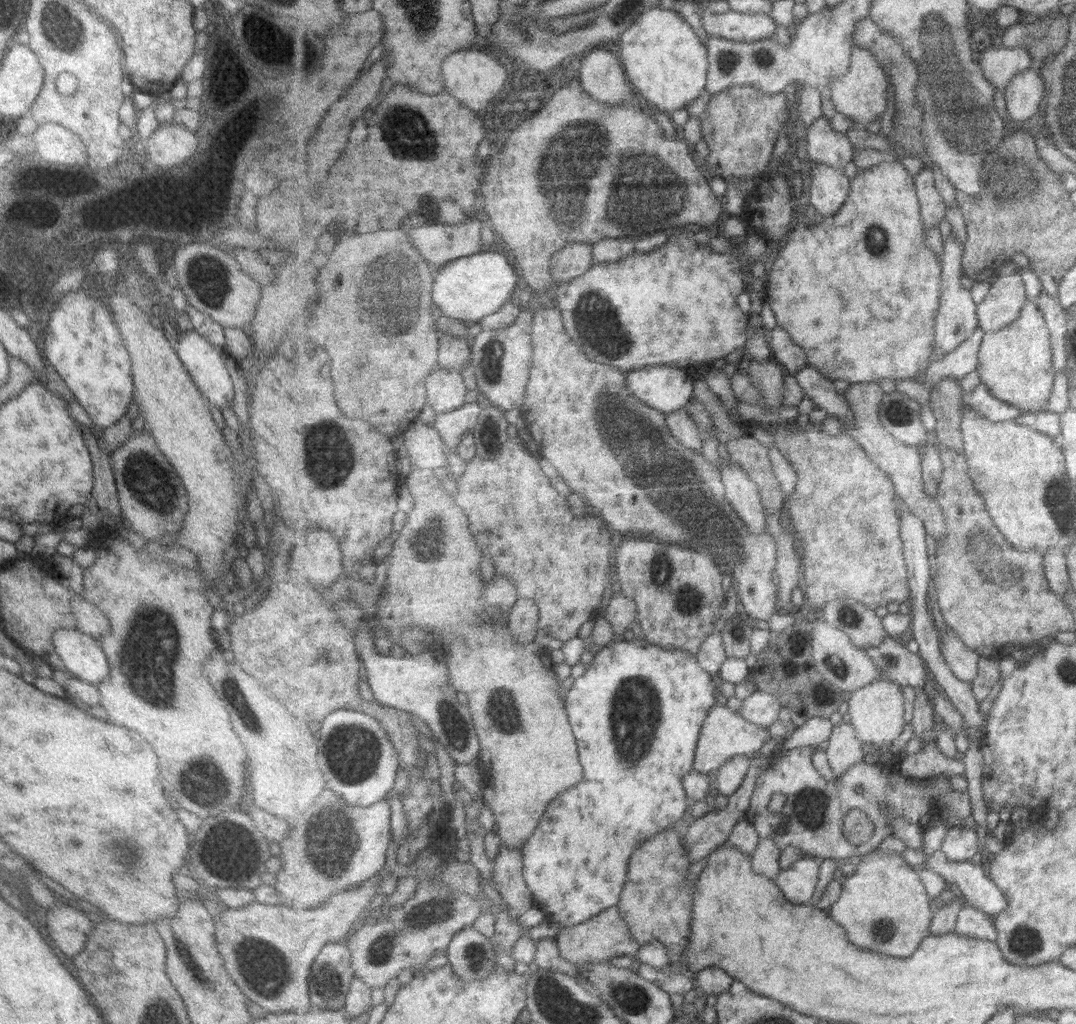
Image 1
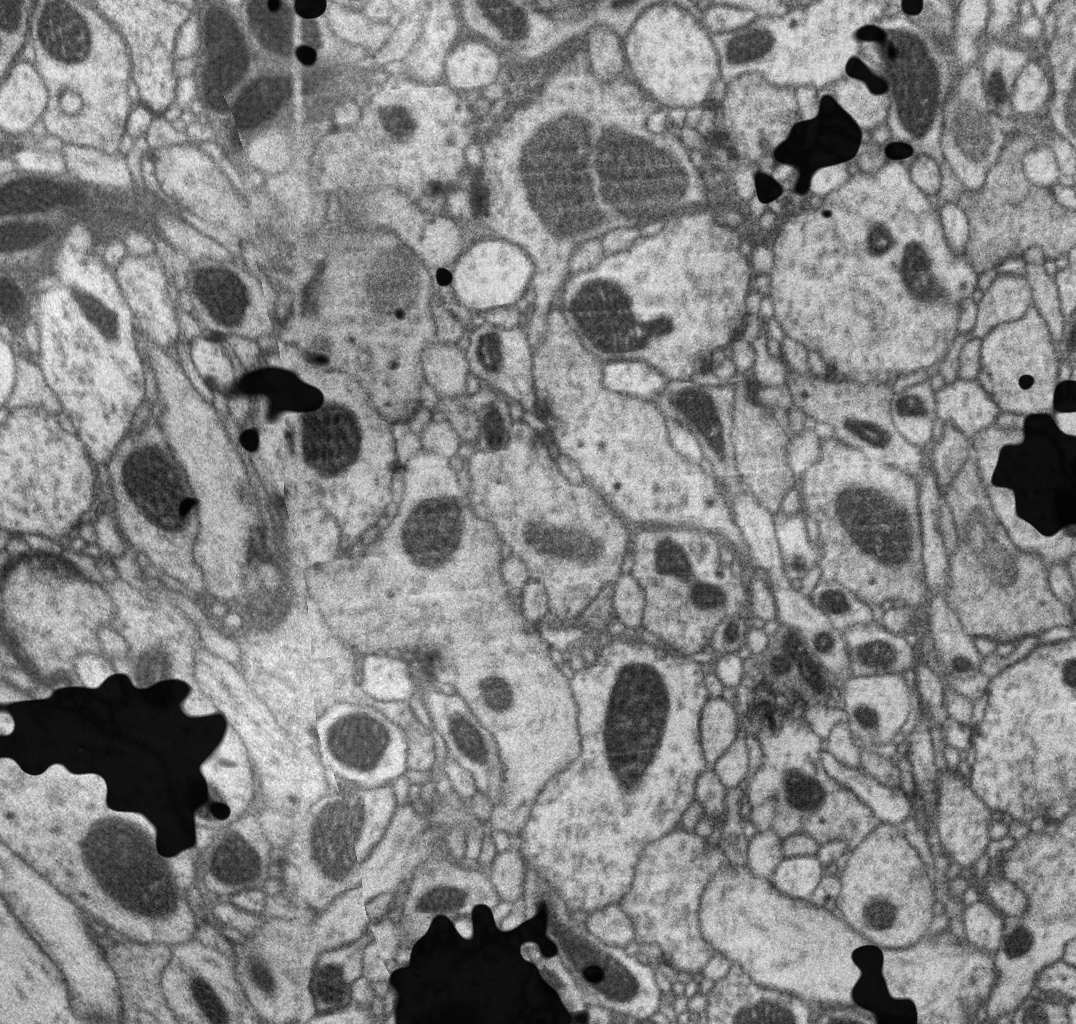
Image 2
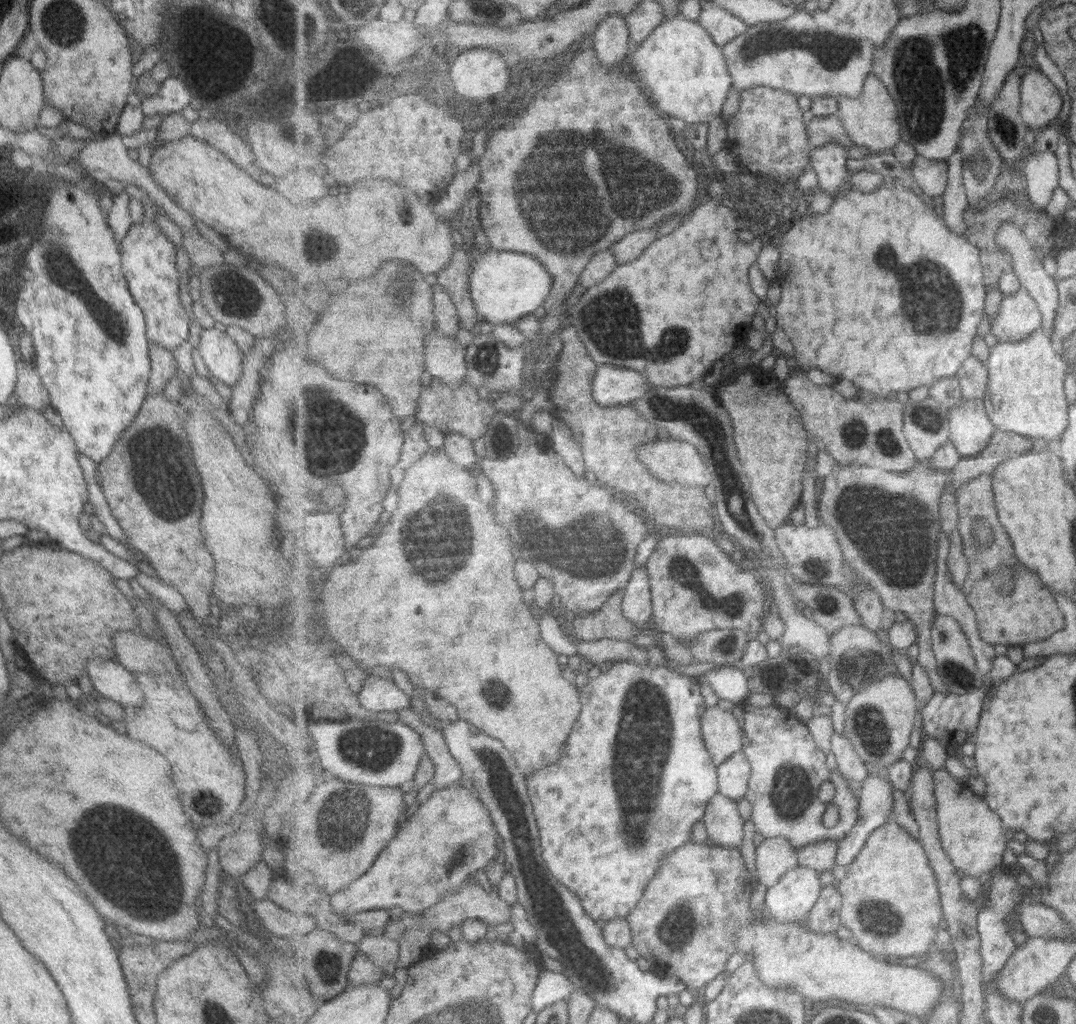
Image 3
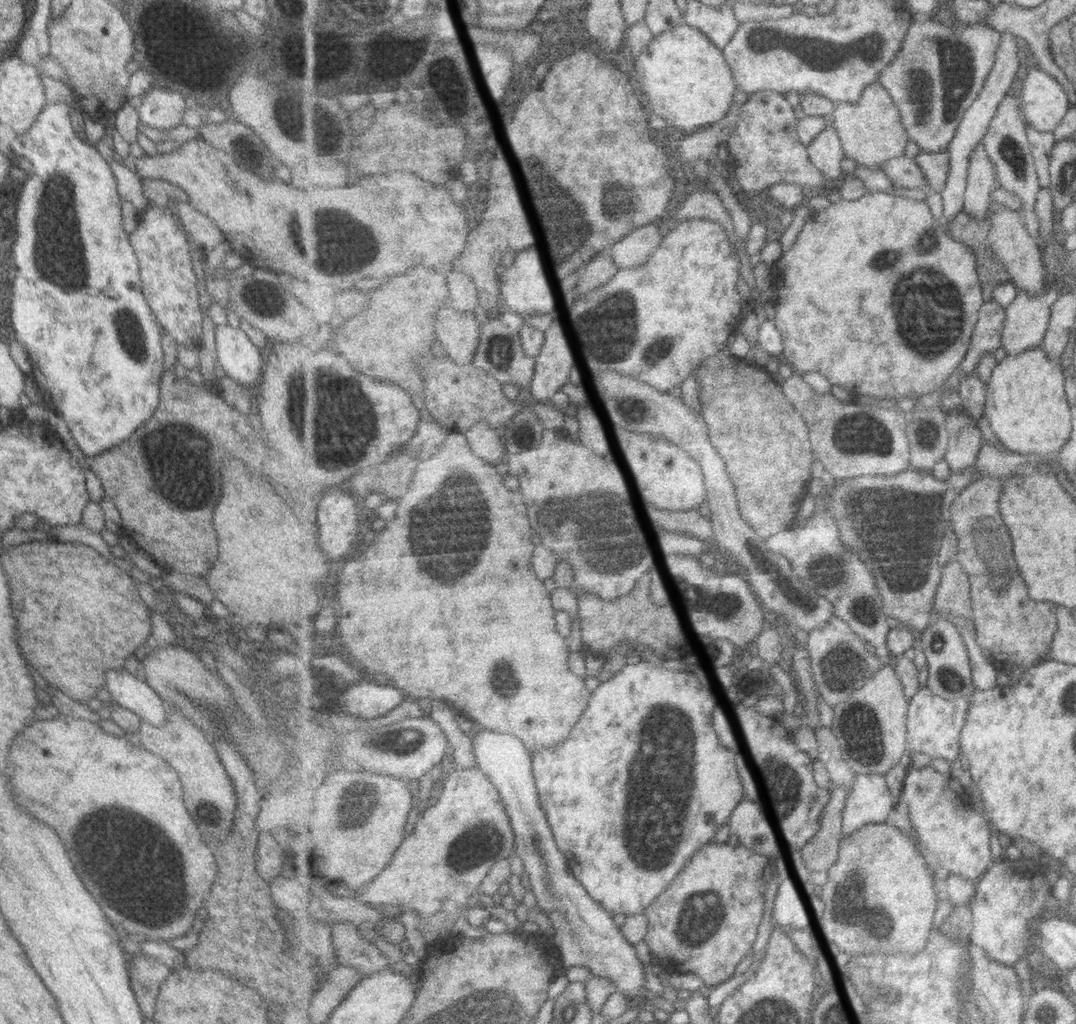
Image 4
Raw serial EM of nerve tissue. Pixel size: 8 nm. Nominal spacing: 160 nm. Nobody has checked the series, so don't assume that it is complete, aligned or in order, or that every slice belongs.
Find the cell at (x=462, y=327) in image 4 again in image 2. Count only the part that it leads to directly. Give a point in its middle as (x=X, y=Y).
(x=447, y=371)

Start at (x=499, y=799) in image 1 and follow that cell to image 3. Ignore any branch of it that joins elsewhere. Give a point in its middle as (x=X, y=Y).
(x=438, y=595)

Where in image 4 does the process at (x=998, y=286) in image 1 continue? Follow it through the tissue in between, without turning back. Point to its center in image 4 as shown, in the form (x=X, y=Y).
(x=1028, y=320)

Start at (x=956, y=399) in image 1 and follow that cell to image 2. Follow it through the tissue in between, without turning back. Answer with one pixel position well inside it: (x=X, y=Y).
(x=948, y=460)

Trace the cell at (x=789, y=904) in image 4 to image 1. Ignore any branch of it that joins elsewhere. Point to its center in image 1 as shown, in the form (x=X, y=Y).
(x=800, y=882)

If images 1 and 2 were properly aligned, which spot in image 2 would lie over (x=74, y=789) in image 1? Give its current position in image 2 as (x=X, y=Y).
(x=76, y=798)

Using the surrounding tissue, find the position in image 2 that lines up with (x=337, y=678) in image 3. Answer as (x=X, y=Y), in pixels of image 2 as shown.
(x=335, y=669)

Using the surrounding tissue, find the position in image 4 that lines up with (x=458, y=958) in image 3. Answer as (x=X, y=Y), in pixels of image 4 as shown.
(x=464, y=956)

